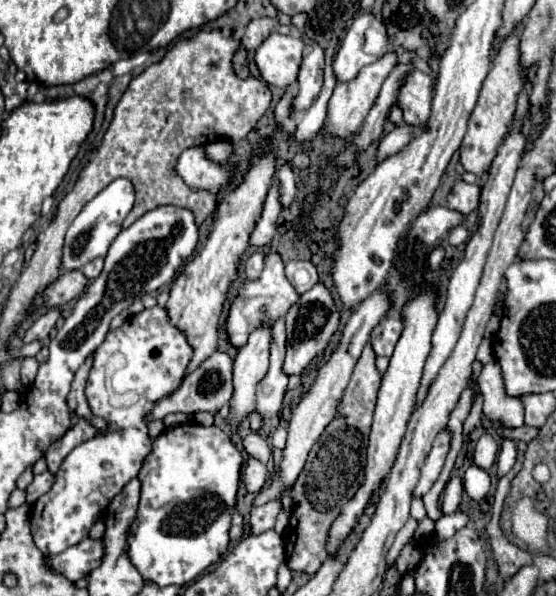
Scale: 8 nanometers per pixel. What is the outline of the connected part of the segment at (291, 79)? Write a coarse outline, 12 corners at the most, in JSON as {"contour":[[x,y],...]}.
{"contour":[[272,32],[258,48],[262,78],[298,80],[304,42]]}

